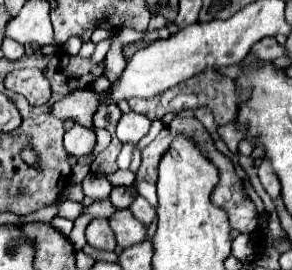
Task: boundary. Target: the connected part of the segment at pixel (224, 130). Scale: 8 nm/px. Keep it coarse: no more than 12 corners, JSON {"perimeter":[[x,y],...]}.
{"perimeter":[[234,121],[218,129],[218,137],[236,153],[242,135]]}

